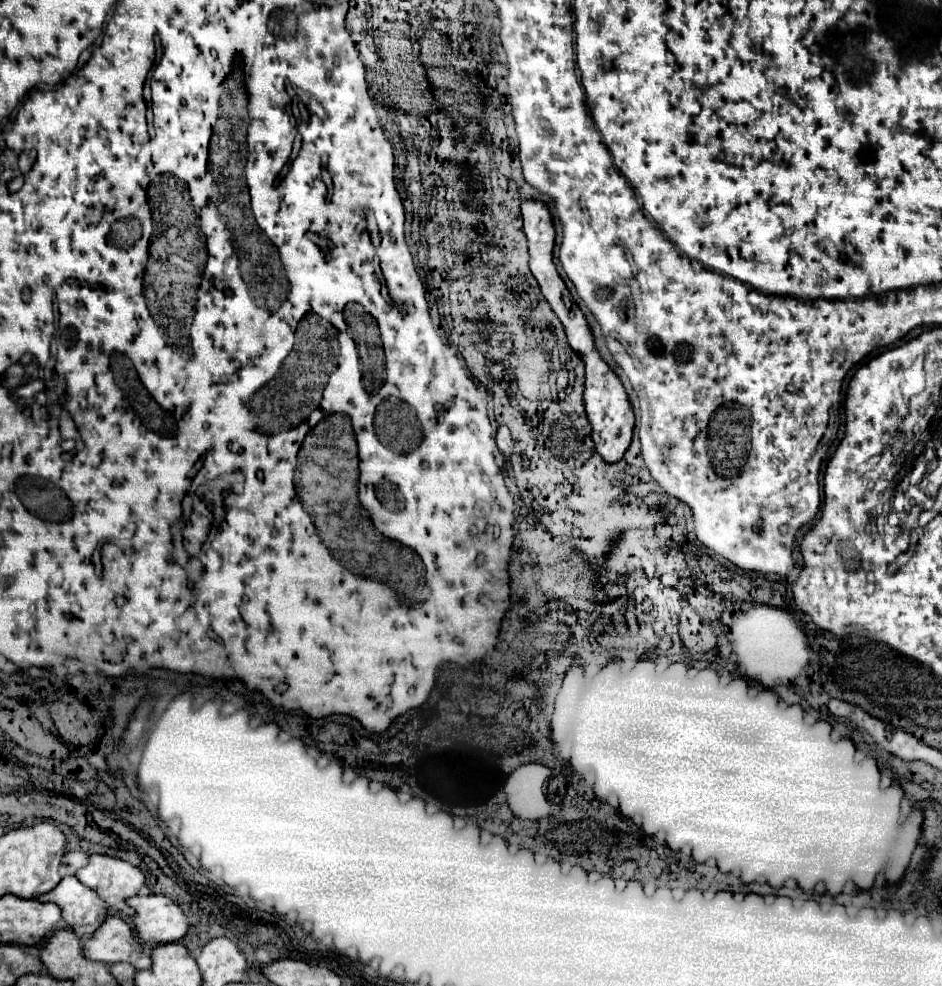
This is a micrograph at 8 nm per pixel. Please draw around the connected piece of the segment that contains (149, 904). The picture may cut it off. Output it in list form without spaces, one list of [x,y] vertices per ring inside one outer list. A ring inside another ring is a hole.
[[[136,895],[128,905],[136,911],[132,923],[140,943],[172,943],[188,931],[182,909],[164,895]]]

